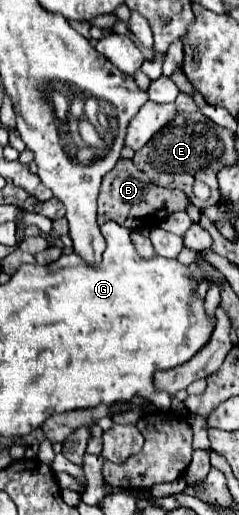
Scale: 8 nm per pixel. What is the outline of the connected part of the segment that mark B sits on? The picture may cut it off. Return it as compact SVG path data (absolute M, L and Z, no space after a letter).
M119 160L117 166L103 176L99 194L99 224L115 220L131 230L141 230L147 226L159 226L175 212L187 212L189 198L181 190L169 190L153 184L143 170L139 170L131 160Z

